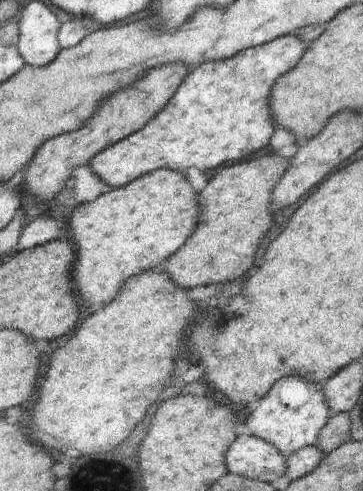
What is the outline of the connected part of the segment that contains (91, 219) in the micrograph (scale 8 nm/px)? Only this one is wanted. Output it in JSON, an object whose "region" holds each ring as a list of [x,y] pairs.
{"region":[[[167,168],[143,175],[125,187],[105,192],[92,202],[81,203],[72,210],[68,229],[78,251],[74,274],[76,293],[79,291],[79,297],[91,305],[115,301],[123,285],[134,275],[162,268],[191,239],[191,235],[195,235],[202,215],[203,205],[199,203],[199,192],[190,185],[185,173]]]}

